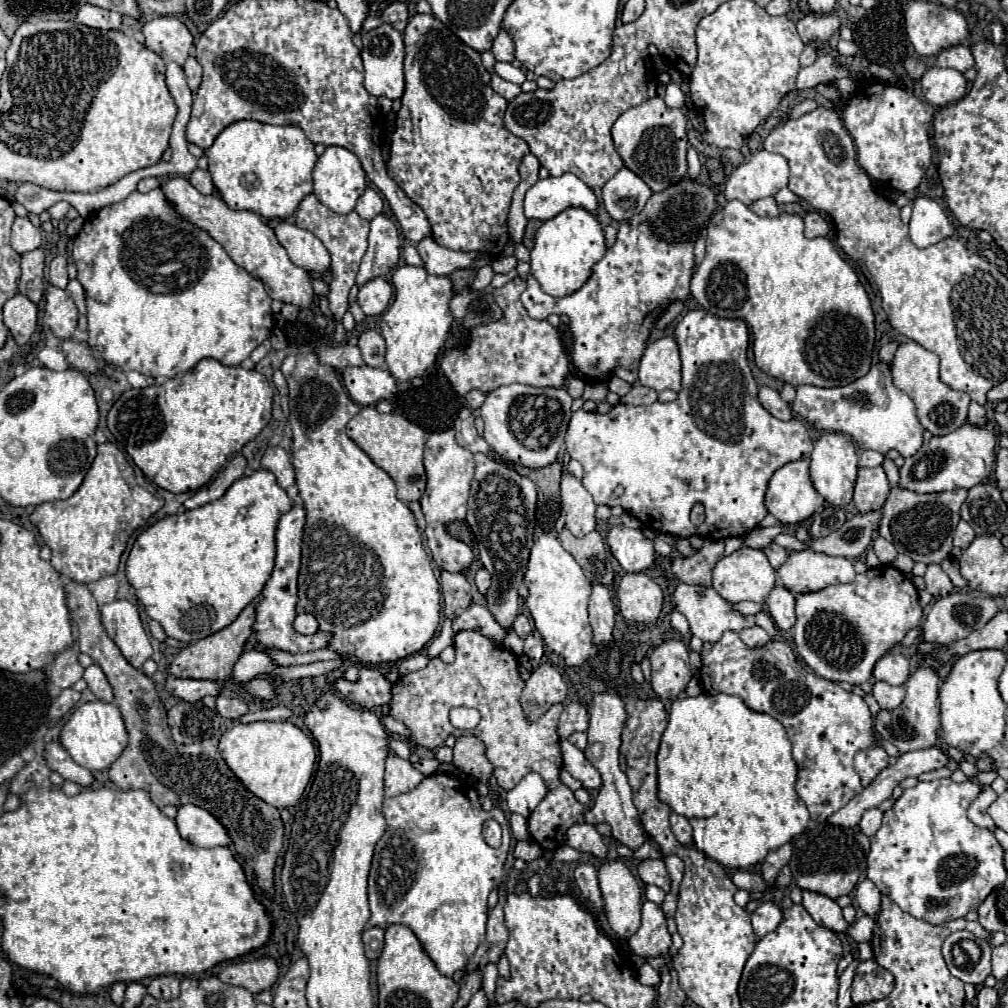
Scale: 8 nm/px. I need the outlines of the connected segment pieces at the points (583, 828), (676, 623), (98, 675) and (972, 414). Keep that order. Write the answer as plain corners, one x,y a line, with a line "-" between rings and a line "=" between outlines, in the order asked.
589,823
575,825
567,831
567,845
577,849
577,851
591,853
595,859
605,859
607,857
607,845
603,843
603,837
=
673,611
671,613
671,625
685,637
685,639
689,639
691,637
691,631
689,631
689,623
687,623
687,619
681,615
681,613
677,613
677,611
=
93,663
93,665
89,665
89,667
85,669
83,679
87,681
89,689
95,693
97,699
113,701
113,689
111,689
111,685
109,685
109,681
107,681
103,669
101,669
97,663
=
975,401
969,405
969,423
985,423
987,419
987,409

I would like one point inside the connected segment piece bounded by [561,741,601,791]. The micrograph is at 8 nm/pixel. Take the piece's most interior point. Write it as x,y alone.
574,761

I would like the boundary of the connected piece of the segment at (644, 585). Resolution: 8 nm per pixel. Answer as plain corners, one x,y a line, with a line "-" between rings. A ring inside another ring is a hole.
645,573
623,575
617,589
617,599
623,619
633,623
655,623
663,605
661,587

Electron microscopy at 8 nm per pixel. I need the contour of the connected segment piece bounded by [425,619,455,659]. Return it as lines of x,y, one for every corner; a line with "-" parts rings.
445,619
445,621
443,621
443,627
441,627
441,633
429,643
425,655
427,655
429,659
439,657
439,653
441,653
445,647
449,647
449,645
453,643
453,635
455,635
455,633
453,633
453,629
451,629
451,621

